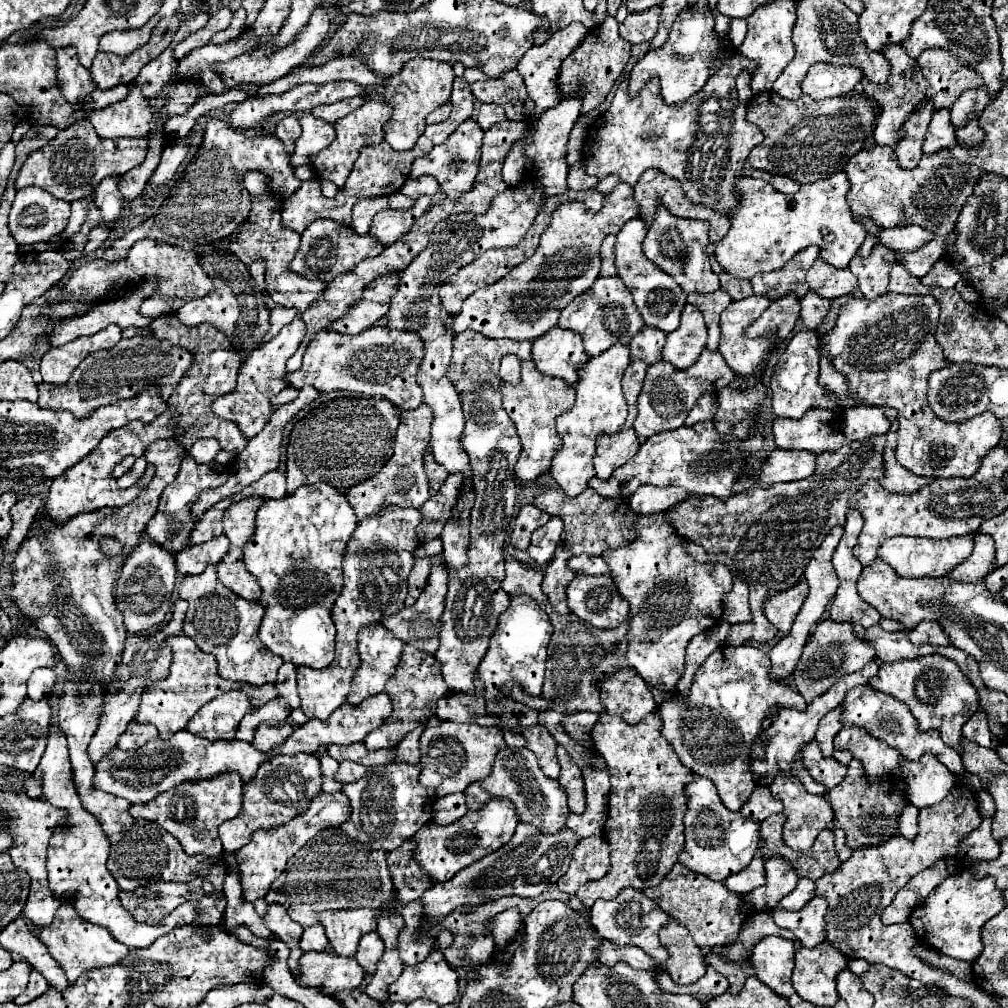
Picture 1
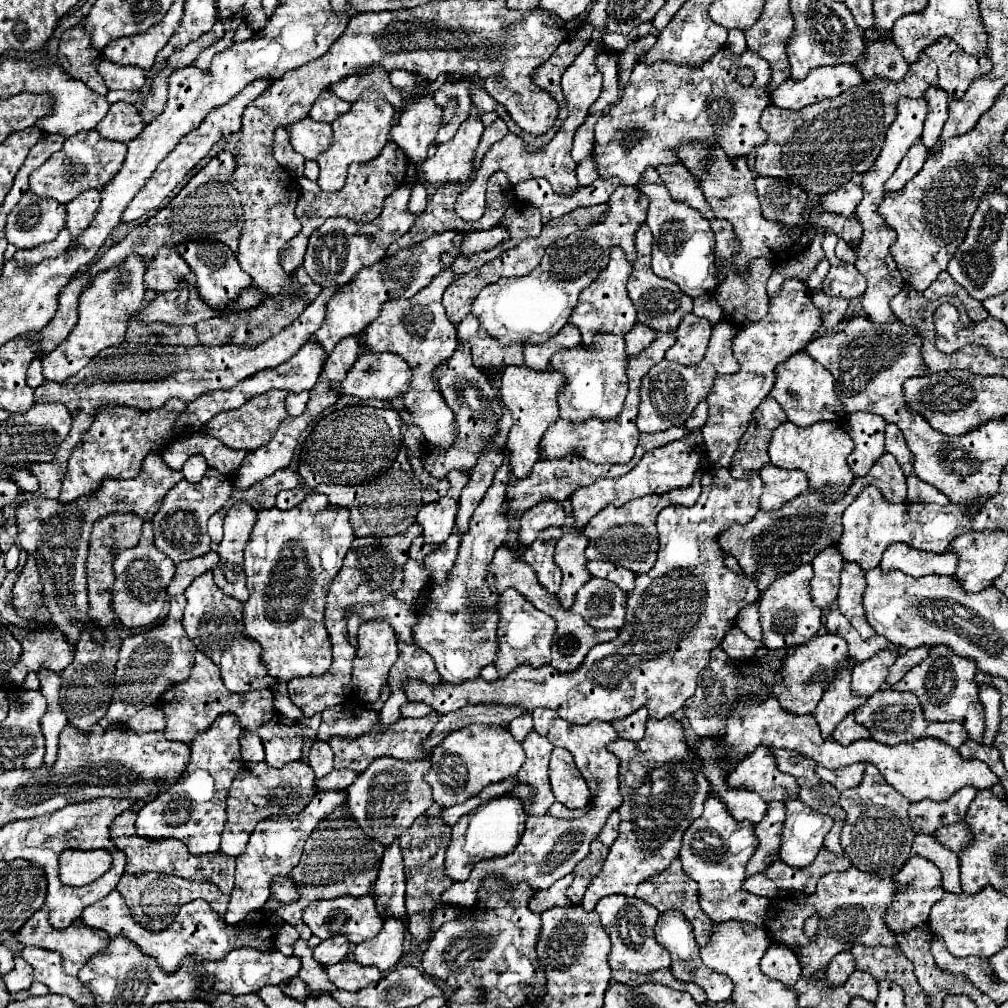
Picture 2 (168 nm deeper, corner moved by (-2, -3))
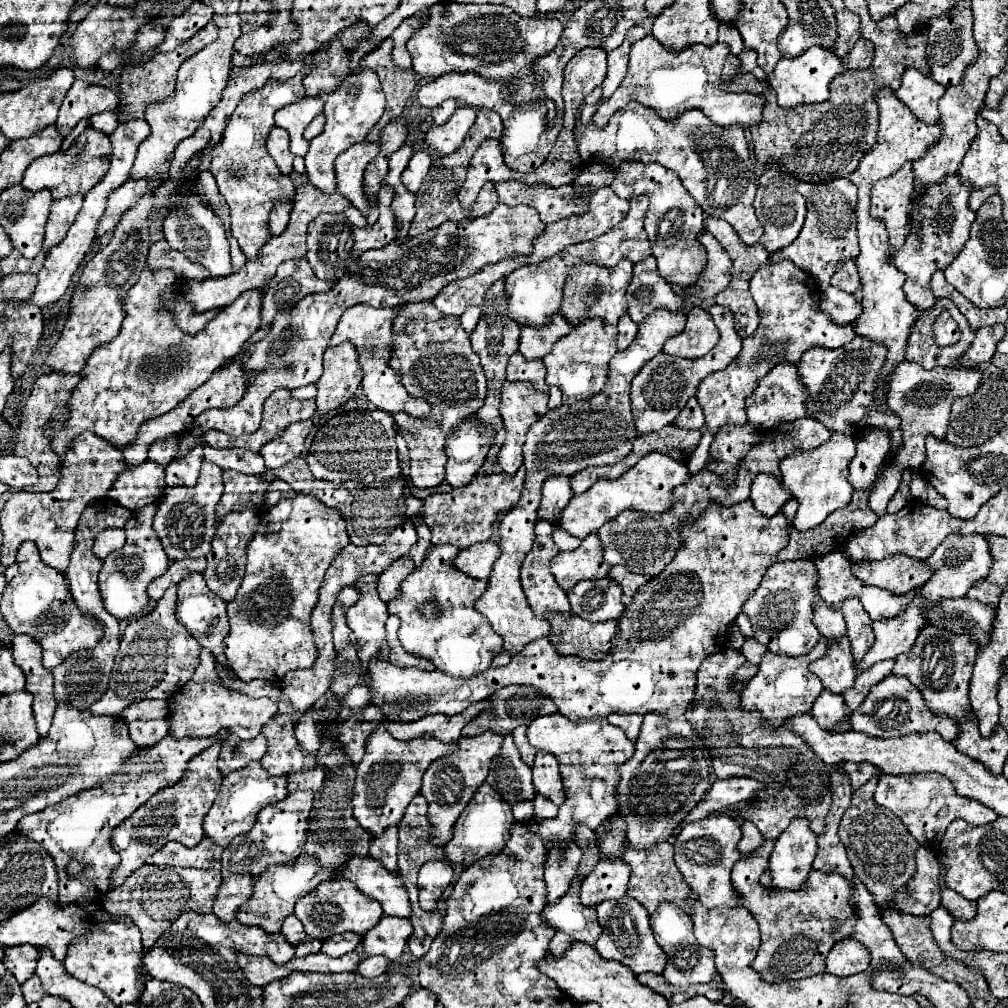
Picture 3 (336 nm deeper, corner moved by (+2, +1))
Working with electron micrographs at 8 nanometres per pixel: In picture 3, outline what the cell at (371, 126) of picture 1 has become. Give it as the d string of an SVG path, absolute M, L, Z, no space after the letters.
M363 70L363 74L349 74L343 80L343 86L335 90L335 94L327 96L325 102L325 128L319 136L311 140L309 152L305 156L305 166L307 166L307 176L309 182L323 192L335 192L337 182L335 182L335 158L345 152L349 146L365 142L369 130L379 122L379 118L385 112L385 94L381 90L381 82L375 72Z

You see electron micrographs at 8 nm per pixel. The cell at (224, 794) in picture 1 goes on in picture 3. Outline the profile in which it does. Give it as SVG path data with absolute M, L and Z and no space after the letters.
M223 728L223 730L219 730L219 734L223 734L223 738L215 738L215 742L207 750L203 750L201 754L197 754L189 760L191 768L185 772L185 776L179 782L159 790L149 802L145 802L139 810L135 810L135 814L131 818L127 818L127 822L121 822L115 828L111 846L115 846L115 850L119 850L121 864L117 866L115 874L111 874L111 886L121 886L123 880L127 878L127 874L131 874L139 866L143 866L147 862L147 858L153 852L157 852L161 846L165 846L169 840L181 842L187 848L193 848L203 840L203 836L205 836L203 818L207 816L207 810L211 808L213 800L217 798L221 782L223 782L223 774L221 774L217 762L219 762L221 746L229 738L229 732L227 732L227 728Z

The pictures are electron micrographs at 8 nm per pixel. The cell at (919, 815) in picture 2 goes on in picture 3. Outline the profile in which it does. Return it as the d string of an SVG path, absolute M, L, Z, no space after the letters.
M943 774L881 776L875 790L875 802L879 806L889 808L893 814L897 814L907 826L907 830L911 832L911 836L923 846L927 846L927 842L931 846L941 842L945 834L943 830L947 830L947 826L957 818L963 818L971 826L987 824L998 818L993 810L980 802L955 794L955 790L951 788L951 782Z

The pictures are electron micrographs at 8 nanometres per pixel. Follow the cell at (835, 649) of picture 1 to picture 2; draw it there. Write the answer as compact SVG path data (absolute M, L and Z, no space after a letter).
M829 632L819 634L819 638L813 638L811 642L803 644L803 646L787 650L787 654L783 658L783 666L779 670L779 678L775 680L771 692L779 700L779 704L785 712L791 712L797 716L811 714L817 708L829 682L835 678L837 668L847 660L849 660L847 642L841 636L829 634Z

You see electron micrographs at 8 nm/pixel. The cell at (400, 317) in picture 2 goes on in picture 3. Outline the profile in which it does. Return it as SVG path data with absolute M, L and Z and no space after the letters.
M367 304L351 306L343 318L339 320L339 326L331 338L331 346L337 346L347 338L353 342L359 354L359 364L363 368L363 394L367 396L369 402L373 402L379 410L387 410L391 414L395 412L405 412L413 418L425 418L431 412L431 404L427 400L413 398L405 386L401 384L401 376L389 366L389 358L393 354L393 342L395 342L395 332L393 332L393 320L401 314L403 306L393 306L393 308L373 308Z

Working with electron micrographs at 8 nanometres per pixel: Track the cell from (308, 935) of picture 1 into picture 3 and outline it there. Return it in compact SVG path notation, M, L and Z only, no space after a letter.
M351 932L335 934L323 942L321 952L327 956L345 956L345 954L353 952L359 946L359 942L361 942L359 934L351 934Z

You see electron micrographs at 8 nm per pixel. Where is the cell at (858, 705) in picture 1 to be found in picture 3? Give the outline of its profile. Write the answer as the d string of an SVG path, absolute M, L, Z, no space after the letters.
M887 676L885 680L875 684L865 702L857 710L853 710L851 728L875 738L895 738L913 732L937 732L945 742L955 742L955 738L959 736L957 722L931 714L919 690L903 676Z

